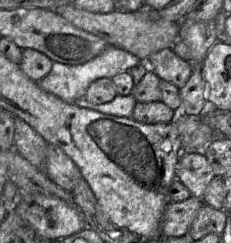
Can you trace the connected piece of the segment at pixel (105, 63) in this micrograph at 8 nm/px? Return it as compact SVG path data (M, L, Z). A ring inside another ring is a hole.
M108 44L108 46L96 57L88 62L77 65L67 65L54 61L50 72L41 80L35 81L46 92L49 92L67 103L75 103L84 98L89 85L99 78L112 78L118 73L128 71L138 63L140 59L134 54Z

